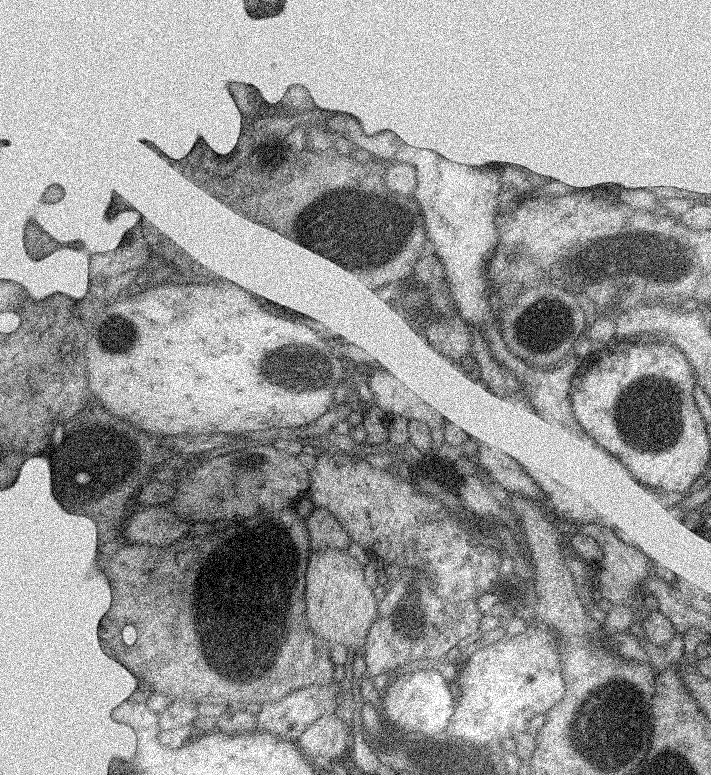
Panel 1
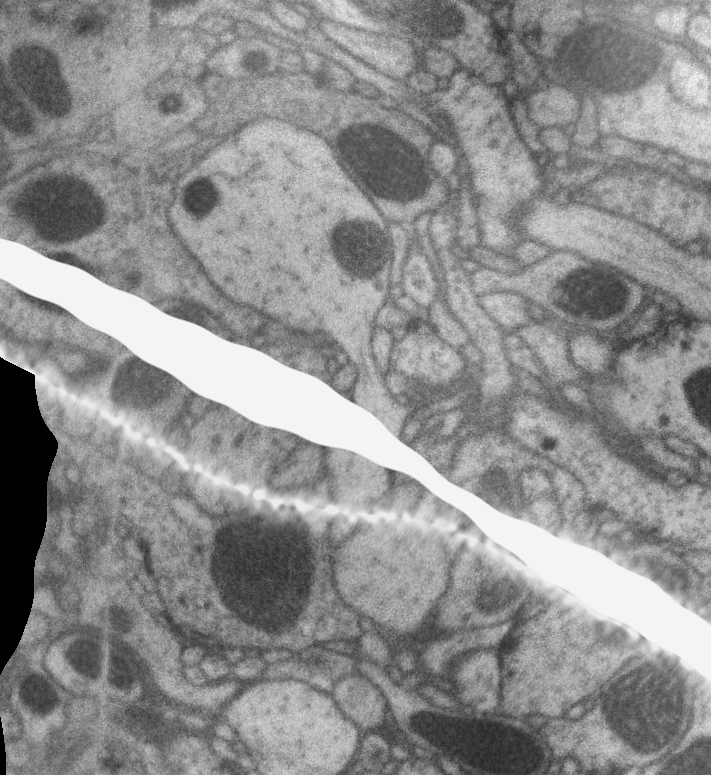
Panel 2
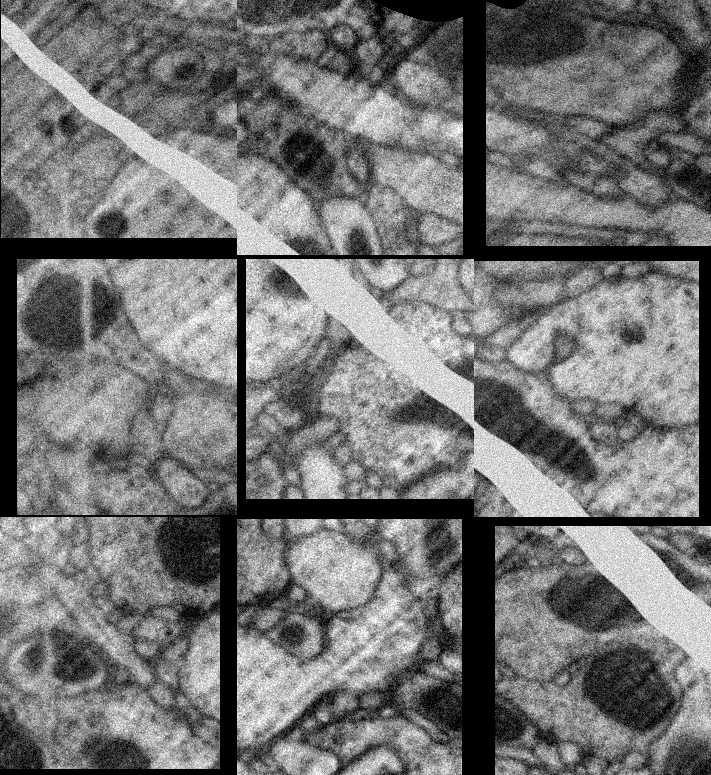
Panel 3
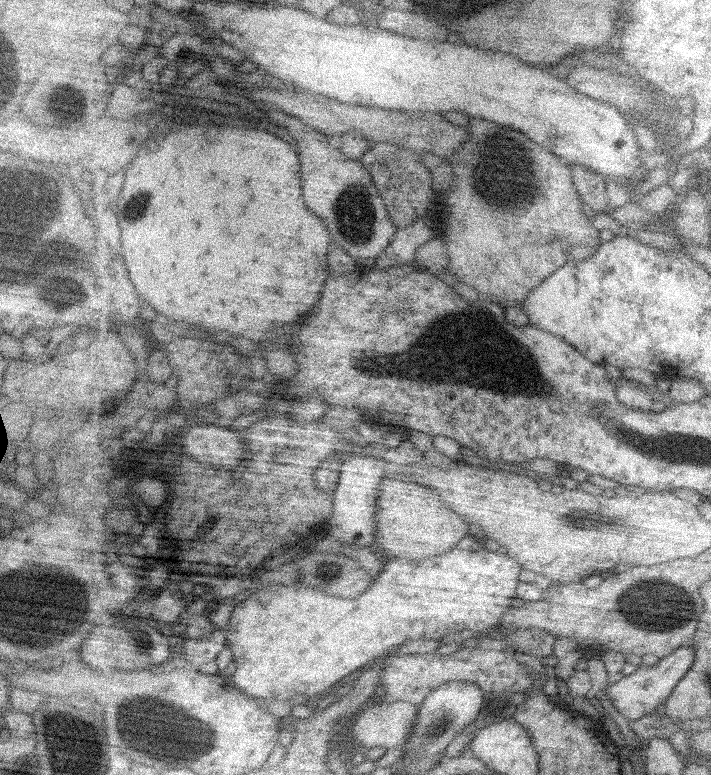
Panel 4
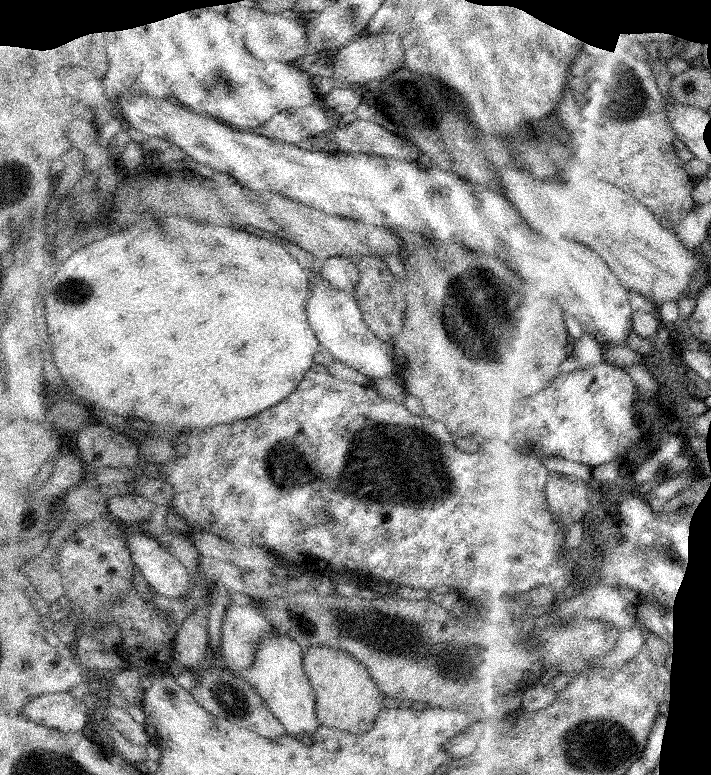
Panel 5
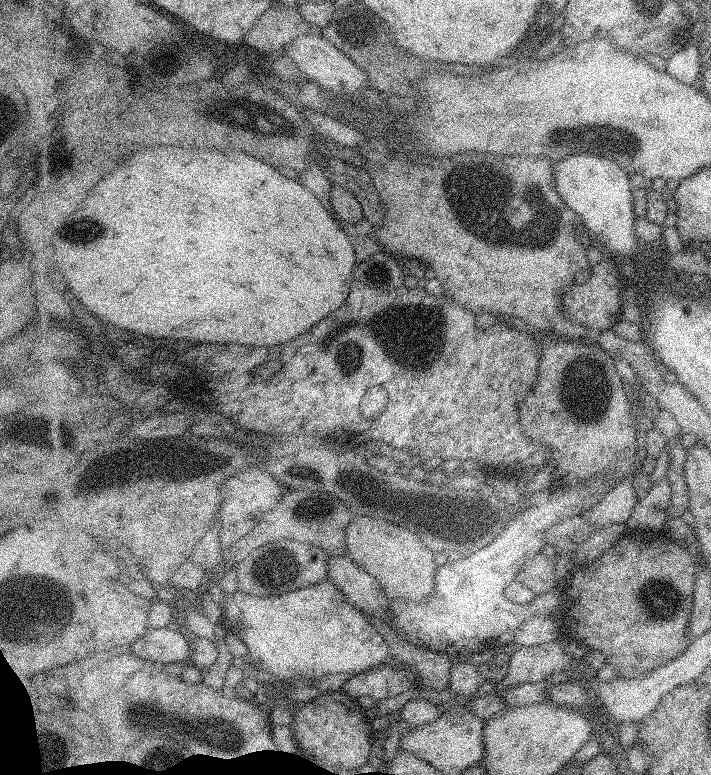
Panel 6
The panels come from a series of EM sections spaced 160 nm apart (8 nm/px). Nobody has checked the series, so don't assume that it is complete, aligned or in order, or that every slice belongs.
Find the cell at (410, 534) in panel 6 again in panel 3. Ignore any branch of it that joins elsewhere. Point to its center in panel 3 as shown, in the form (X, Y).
(339, 573)

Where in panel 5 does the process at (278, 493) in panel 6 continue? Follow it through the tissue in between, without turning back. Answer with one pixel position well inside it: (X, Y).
(165, 574)

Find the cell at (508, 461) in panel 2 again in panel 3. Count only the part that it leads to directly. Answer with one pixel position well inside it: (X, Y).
(435, 529)

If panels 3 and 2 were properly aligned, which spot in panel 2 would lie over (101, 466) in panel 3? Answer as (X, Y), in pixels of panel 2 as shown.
(134, 470)

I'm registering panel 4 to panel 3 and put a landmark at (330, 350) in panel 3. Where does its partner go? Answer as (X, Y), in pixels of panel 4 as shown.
(341, 294)

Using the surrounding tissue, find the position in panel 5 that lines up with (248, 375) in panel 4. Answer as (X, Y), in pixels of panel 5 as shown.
(177, 478)

